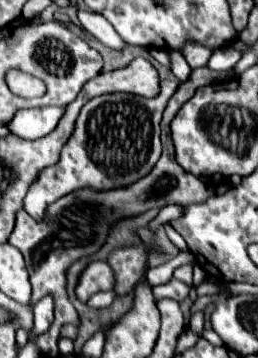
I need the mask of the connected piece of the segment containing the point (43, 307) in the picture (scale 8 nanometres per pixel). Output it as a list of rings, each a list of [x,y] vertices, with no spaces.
[[[43,296],[33,308],[33,330],[31,330],[31,334],[35,334],[35,336],[45,334],[49,330],[51,322],[53,322],[53,298]]]

